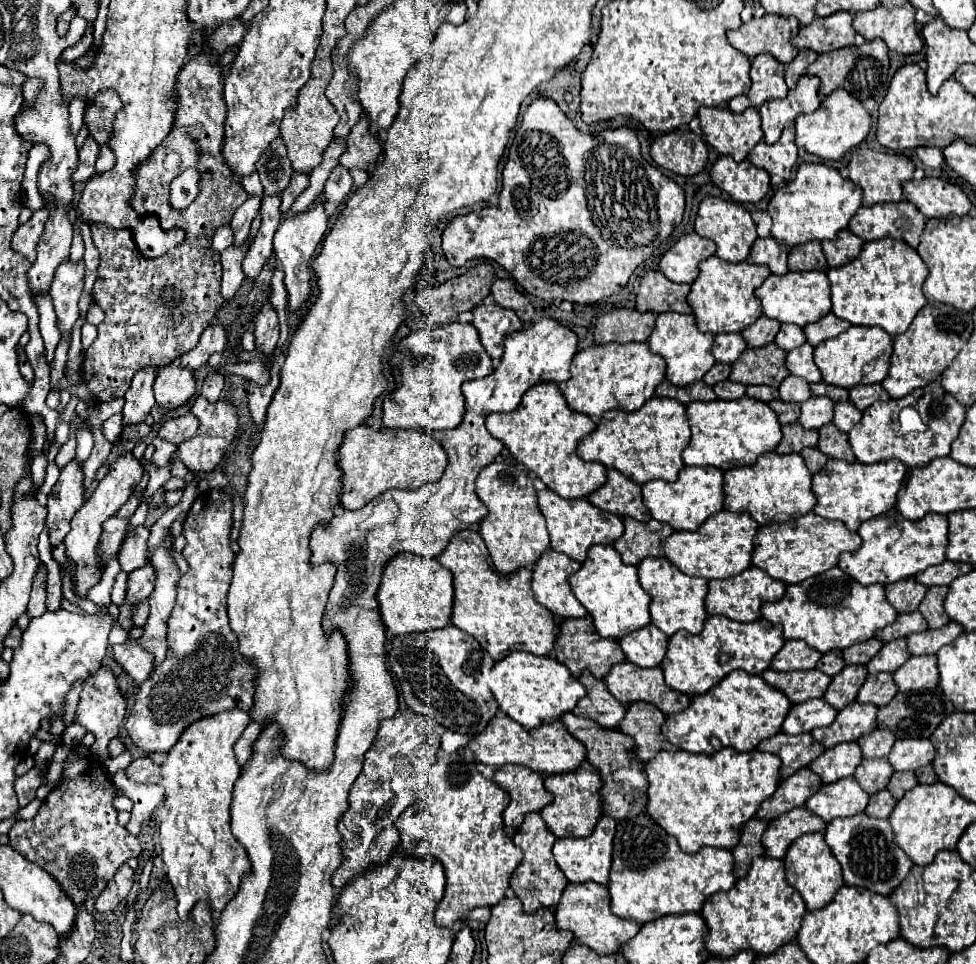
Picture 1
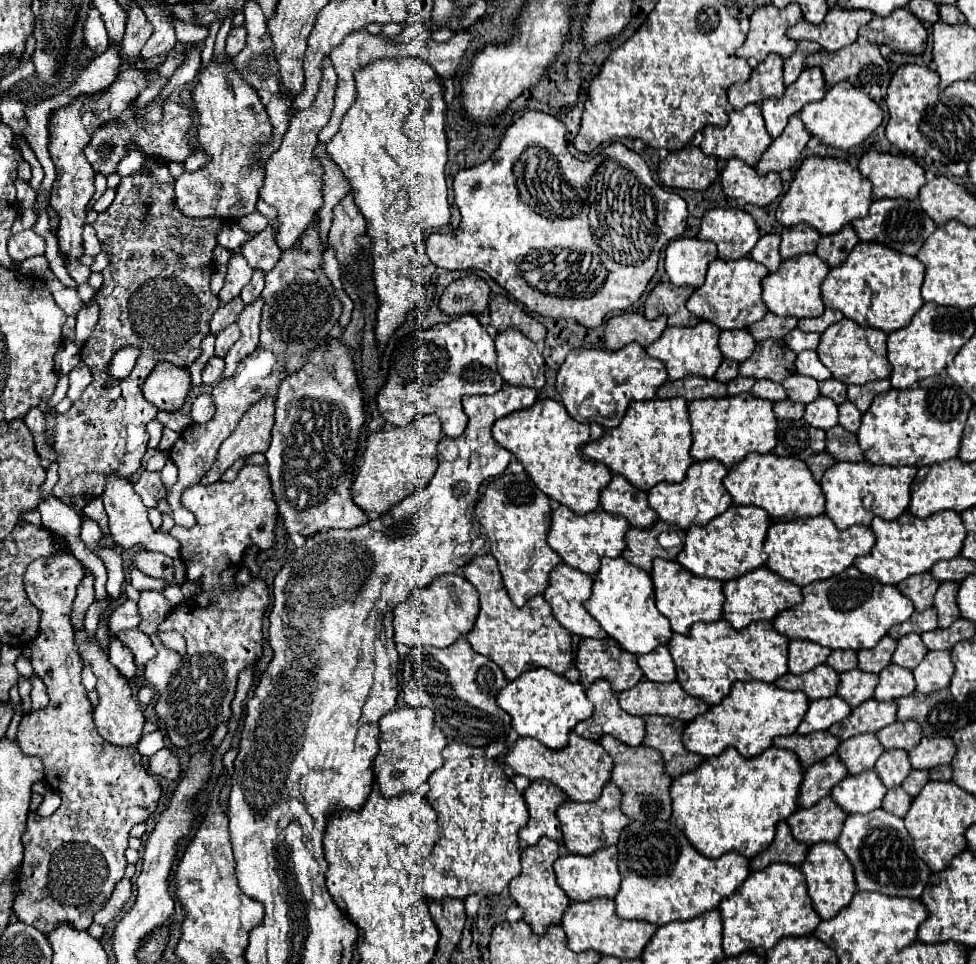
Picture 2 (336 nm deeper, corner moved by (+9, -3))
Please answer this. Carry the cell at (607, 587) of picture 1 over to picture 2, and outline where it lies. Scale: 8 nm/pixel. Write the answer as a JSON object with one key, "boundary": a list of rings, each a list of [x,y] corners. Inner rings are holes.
{"boundary":[[[622,557],[602,559],[600,571],[594,575],[592,597],[584,605],[608,633],[608,637],[612,637],[628,653],[644,655],[660,645],[668,645],[668,641],[672,639],[668,619],[654,605],[654,585],[650,573],[634,567]]]}

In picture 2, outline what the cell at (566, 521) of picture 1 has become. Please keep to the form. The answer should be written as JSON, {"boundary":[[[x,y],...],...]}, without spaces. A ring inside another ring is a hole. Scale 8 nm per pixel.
{"boundary":[[[560,505],[552,511],[552,527],[548,533],[548,545],[562,557],[562,561],[578,571],[596,575],[602,557],[618,557],[626,549],[626,531],[630,523],[622,515],[610,515],[604,509],[590,511],[586,515],[576,515],[568,507]]]}

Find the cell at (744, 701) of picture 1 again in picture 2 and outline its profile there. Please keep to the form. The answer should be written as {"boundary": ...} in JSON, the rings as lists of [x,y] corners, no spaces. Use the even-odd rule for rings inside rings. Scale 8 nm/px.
{"boundary":[[[736,681],[730,695],[708,709],[708,713],[696,717],[682,733],[684,747],[702,757],[716,757],[724,749],[734,747],[744,757],[756,757],[768,749],[774,737],[796,733],[804,713],[808,711],[808,695],[800,691],[784,691],[772,683],[762,681]]]}

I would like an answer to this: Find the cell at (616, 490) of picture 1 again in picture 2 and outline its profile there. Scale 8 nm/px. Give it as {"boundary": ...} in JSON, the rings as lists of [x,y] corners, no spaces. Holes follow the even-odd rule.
{"boundary":[[[614,475],[610,485],[600,495],[604,511],[624,515],[632,527],[648,529],[658,521],[658,513],[648,505],[646,491],[630,485],[622,475]]]}

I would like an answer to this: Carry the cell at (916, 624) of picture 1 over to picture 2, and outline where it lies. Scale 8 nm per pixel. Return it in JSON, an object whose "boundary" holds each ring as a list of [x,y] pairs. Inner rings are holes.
{"boundary":[[[930,607],[930,609],[922,611],[922,613],[914,613],[908,621],[904,621],[904,623],[892,627],[892,629],[888,631],[888,635],[890,635],[892,639],[900,639],[900,637],[904,637],[904,635],[908,635],[908,633],[918,633],[918,635],[920,635],[920,633],[932,631],[932,629],[936,629],[936,627],[938,627],[938,615],[936,615],[936,609]]]}

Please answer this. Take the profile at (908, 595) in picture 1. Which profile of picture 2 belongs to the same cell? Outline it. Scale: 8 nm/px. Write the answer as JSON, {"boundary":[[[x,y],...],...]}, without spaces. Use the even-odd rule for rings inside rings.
{"boundary":[[[930,573],[924,575],[912,575],[898,583],[898,589],[914,603],[916,611],[924,611],[932,607],[934,603],[934,593],[940,587],[940,581],[936,581]]]}

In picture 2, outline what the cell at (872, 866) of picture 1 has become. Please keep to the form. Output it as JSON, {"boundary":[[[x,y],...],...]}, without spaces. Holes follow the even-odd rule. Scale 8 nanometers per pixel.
{"boundary":[[[876,809],[866,815],[848,815],[838,837],[838,845],[856,867],[856,883],[860,891],[918,899],[932,873],[930,867],[916,855],[914,843],[904,827],[904,819],[884,809]]]}

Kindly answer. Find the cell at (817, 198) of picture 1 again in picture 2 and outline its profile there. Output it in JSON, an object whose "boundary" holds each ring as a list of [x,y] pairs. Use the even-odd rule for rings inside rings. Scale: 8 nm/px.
{"boundary":[[[806,157],[796,171],[790,189],[782,197],[776,219],[784,227],[794,227],[798,223],[806,223],[814,227],[822,235],[832,235],[840,231],[854,219],[868,215],[872,203],[872,183],[862,177],[862,173],[850,167],[848,161],[836,157]]]}

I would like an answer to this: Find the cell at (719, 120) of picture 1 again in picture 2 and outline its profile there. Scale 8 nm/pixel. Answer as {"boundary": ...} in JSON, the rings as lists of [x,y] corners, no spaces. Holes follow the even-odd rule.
{"boundary":[[[748,105],[740,111],[732,111],[730,113],[730,121],[726,127],[712,127],[708,125],[704,131],[704,141],[700,145],[700,149],[712,157],[718,157],[718,159],[732,159],[732,157],[738,157],[742,161],[746,161],[748,165],[756,165],[762,157],[762,153],[768,149],[768,145],[772,143],[772,137],[768,135],[766,127],[764,127],[764,119],[762,119],[762,113],[760,113],[760,107],[758,105]]]}

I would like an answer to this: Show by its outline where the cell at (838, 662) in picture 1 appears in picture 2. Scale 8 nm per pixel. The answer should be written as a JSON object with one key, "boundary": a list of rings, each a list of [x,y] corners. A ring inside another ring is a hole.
{"boundary":[[[836,649],[836,651],[832,651],[832,655],[828,657],[826,663],[832,669],[836,669],[838,673],[844,673],[844,671],[858,667],[858,655],[852,649]]]}

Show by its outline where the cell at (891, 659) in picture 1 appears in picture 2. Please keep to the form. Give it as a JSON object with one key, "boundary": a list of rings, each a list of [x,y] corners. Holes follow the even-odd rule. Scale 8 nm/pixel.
{"boundary":[[[910,633],[910,635],[904,635],[898,639],[898,647],[894,651],[892,663],[900,665],[904,669],[914,669],[924,659],[926,653],[928,653],[928,649],[920,641],[920,635]]]}

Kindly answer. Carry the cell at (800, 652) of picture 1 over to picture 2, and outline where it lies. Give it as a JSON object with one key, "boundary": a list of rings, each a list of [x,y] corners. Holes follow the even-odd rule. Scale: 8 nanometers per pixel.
{"boundary":[[[792,639],[790,641],[790,657],[788,657],[788,667],[790,673],[800,675],[804,671],[810,671],[822,663],[826,663],[828,655],[832,649],[822,647],[812,641],[802,641],[802,639]]]}

